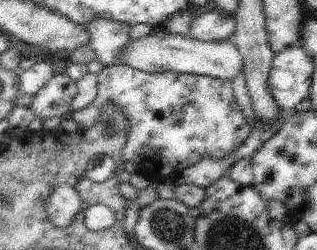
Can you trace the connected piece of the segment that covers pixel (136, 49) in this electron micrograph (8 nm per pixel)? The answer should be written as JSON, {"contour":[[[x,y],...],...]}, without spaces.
{"contour":[[[153,30],[148,36],[131,40],[123,50],[123,63],[151,73],[177,71],[179,73],[194,73],[213,76],[221,80],[235,82],[239,80],[241,72],[246,70],[243,52],[232,42],[201,42],[185,35],[171,34],[163,36],[162,31]]]}

